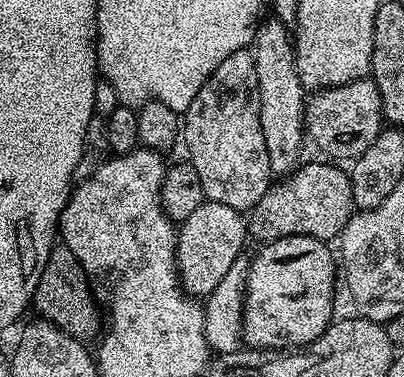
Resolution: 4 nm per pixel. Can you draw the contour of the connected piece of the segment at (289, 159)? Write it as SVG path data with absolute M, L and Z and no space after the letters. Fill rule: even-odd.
M275 18L263 19L257 25L252 53L258 77L259 117L271 168L275 175L289 175L302 160L306 90L297 74L295 45L287 25Z

